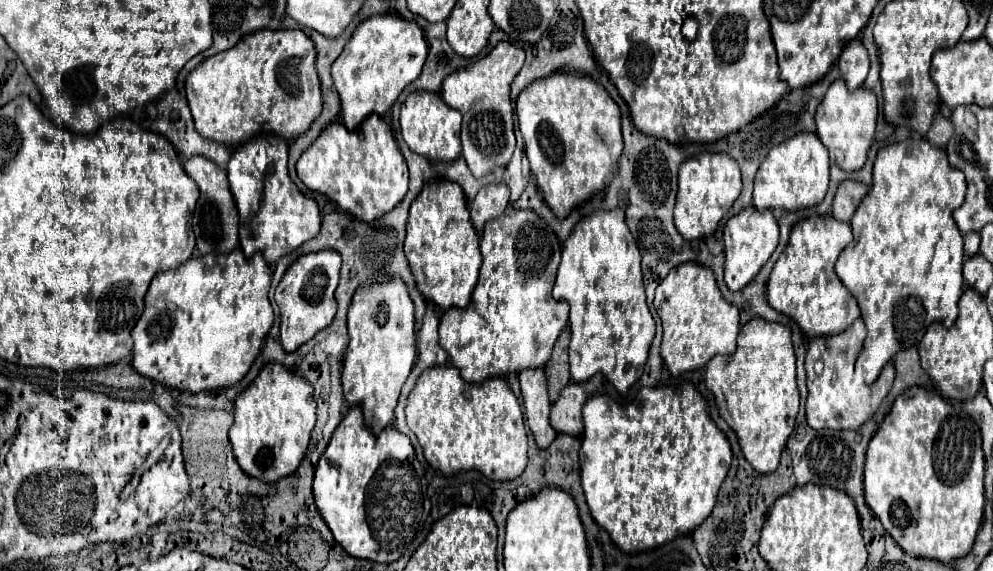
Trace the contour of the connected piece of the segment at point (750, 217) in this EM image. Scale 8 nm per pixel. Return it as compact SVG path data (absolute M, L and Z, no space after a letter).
M748 206L746 210L732 216L724 228L724 280L730 290L742 290L766 264L770 254L778 246L778 222L770 210L756 210Z

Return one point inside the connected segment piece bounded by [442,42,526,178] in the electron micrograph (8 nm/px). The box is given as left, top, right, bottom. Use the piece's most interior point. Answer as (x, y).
(481, 93)

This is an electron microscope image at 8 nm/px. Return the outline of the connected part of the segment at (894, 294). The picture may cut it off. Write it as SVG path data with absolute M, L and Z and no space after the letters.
M926 138L906 140L900 144L884 146L874 162L874 182L870 192L860 202L852 230L854 240L842 250L836 260L834 272L856 298L862 320L868 328L864 352L856 360L856 374L872 384L884 364L888 364L900 350L918 346L926 328L934 322L952 326L958 316L958 300L962 296L962 234L956 228L952 212L962 206L966 196L964 172L950 168L944 150L932 146Z

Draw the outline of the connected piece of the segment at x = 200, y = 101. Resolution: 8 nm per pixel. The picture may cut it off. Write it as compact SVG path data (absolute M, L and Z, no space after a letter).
M256 30L234 48L206 58L186 78L186 96L192 110L196 132L202 138L220 144L246 144L262 134L276 134L284 140L310 130L312 122L322 112L322 92L316 72L316 50L312 40L302 30Z

